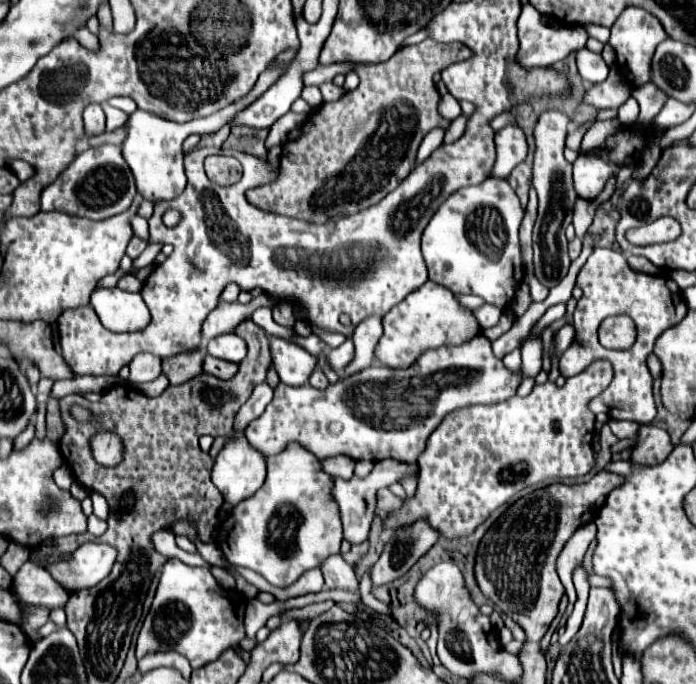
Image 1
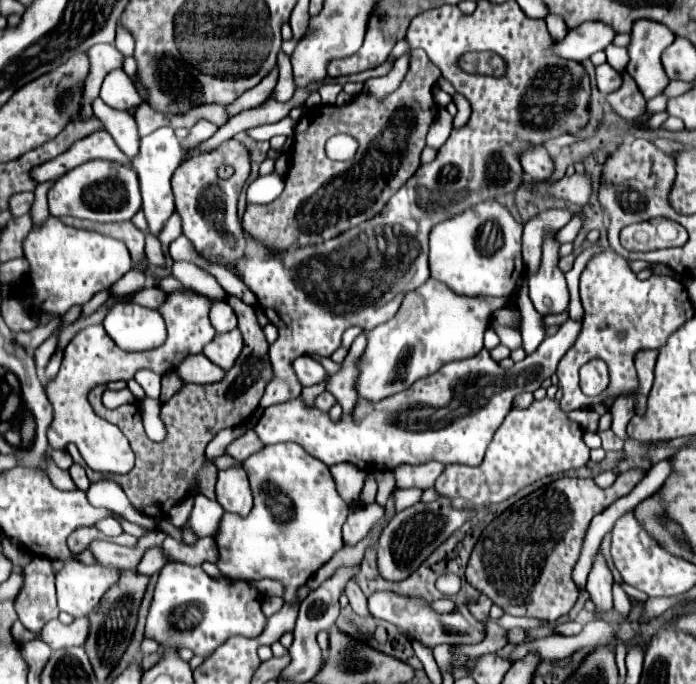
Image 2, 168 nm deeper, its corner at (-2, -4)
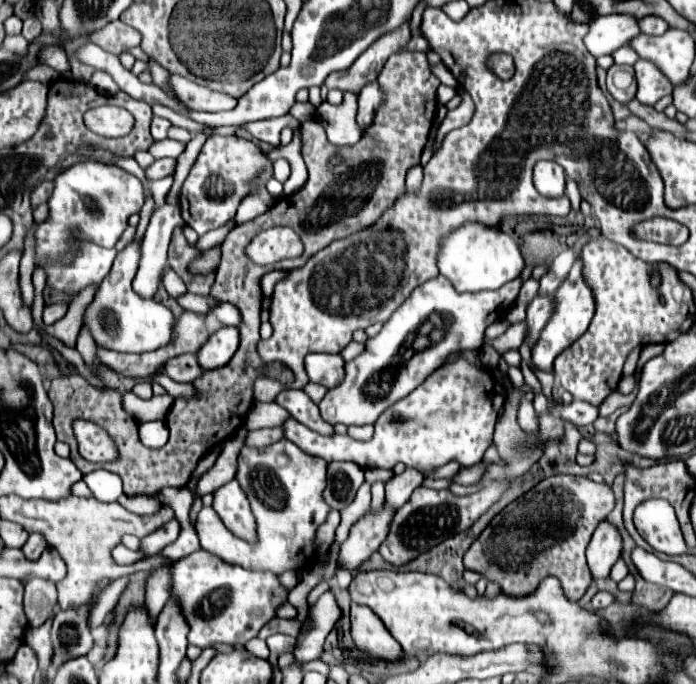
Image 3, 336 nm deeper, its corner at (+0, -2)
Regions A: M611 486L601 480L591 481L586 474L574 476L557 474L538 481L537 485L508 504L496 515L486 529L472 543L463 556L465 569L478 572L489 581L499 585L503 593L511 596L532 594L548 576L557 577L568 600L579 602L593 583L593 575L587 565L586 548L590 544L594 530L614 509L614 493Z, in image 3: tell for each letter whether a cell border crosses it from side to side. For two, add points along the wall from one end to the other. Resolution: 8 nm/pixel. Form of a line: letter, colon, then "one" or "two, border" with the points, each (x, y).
A: one

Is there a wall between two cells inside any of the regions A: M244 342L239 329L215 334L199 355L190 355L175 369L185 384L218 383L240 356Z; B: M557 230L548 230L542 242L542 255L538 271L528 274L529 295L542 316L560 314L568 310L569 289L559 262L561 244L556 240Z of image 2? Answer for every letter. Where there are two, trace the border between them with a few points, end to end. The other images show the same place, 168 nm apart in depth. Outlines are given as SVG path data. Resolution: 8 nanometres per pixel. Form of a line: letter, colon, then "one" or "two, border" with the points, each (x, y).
A: two, border (202, 353), (214, 362), (225, 371)
B: one

